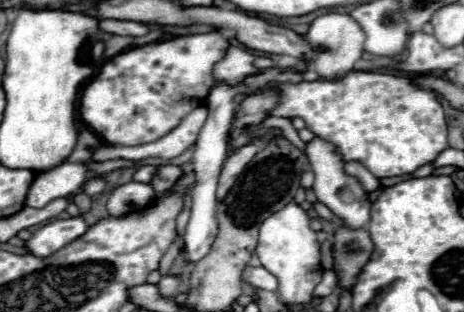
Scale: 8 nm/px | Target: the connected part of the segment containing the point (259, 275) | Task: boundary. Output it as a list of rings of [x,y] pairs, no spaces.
[[[247,267],[243,271],[243,277],[251,285],[255,285],[257,289],[265,289],[265,291],[273,291],[275,293],[277,287],[279,287],[277,277],[273,273],[269,273],[267,269],[263,269],[263,267]]]

